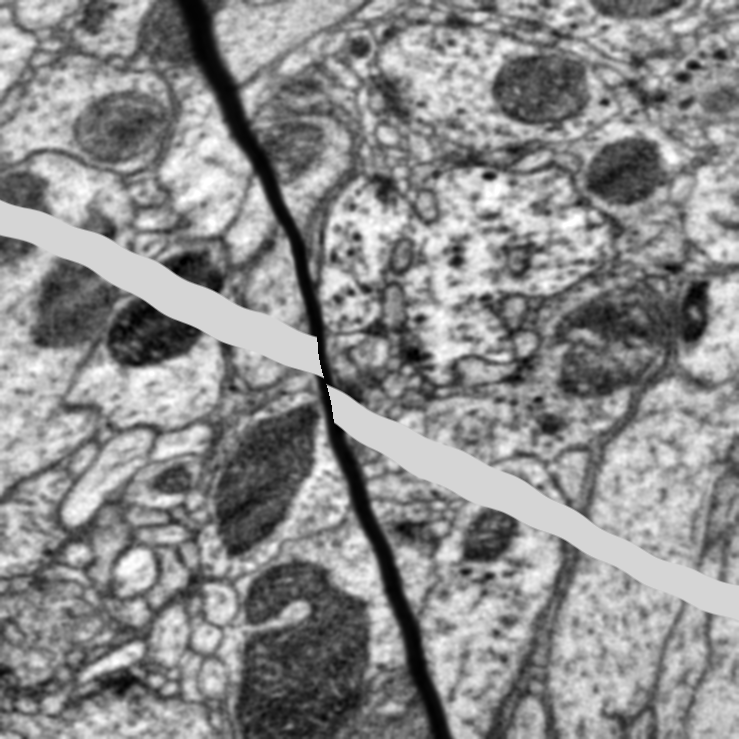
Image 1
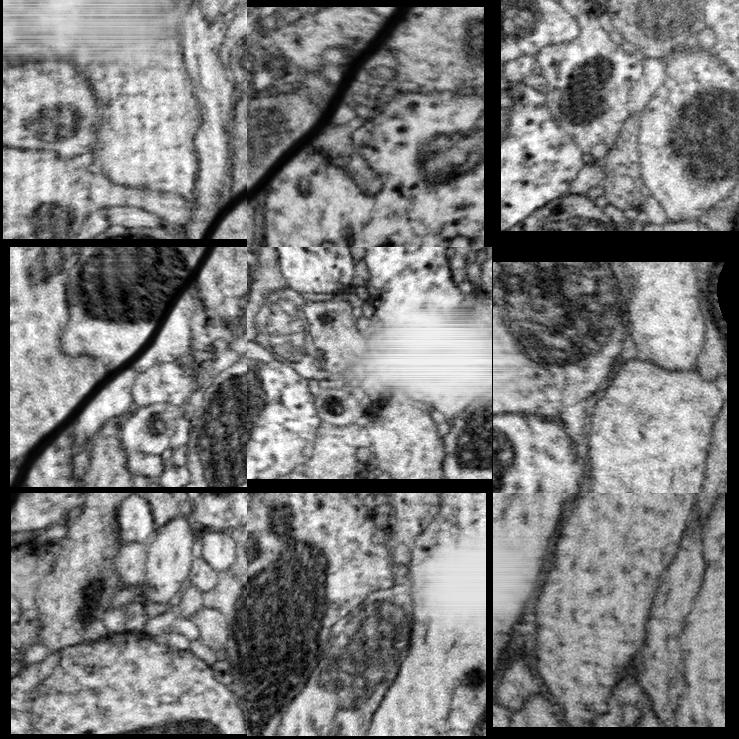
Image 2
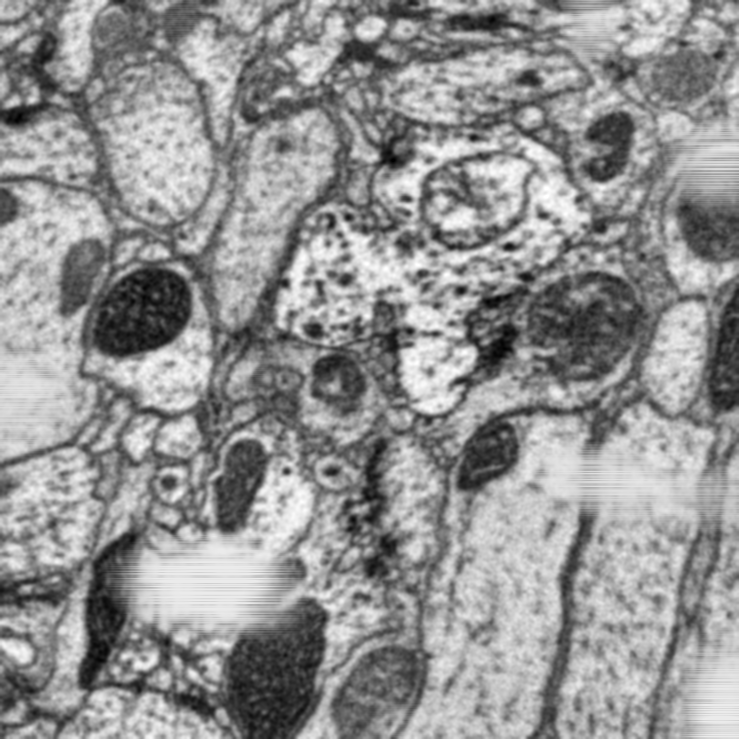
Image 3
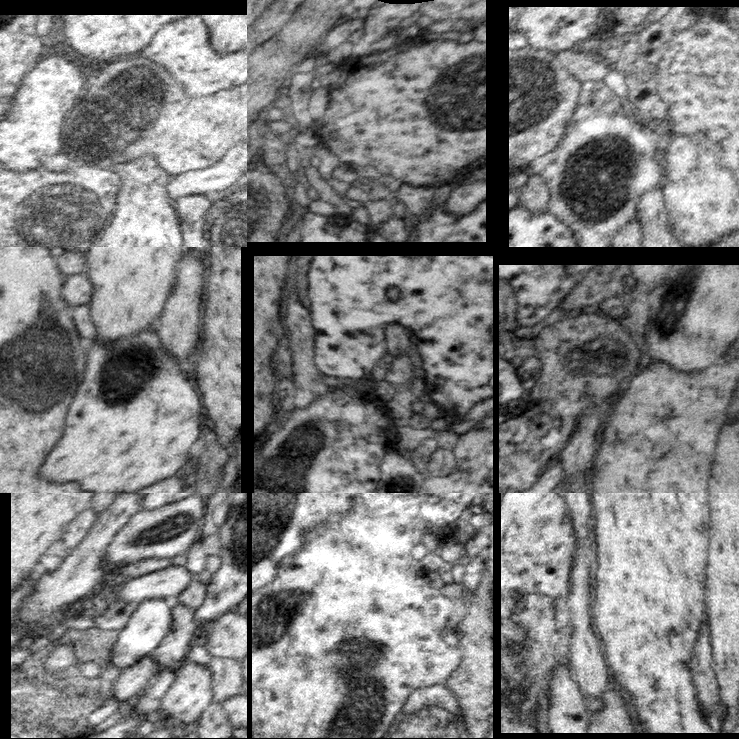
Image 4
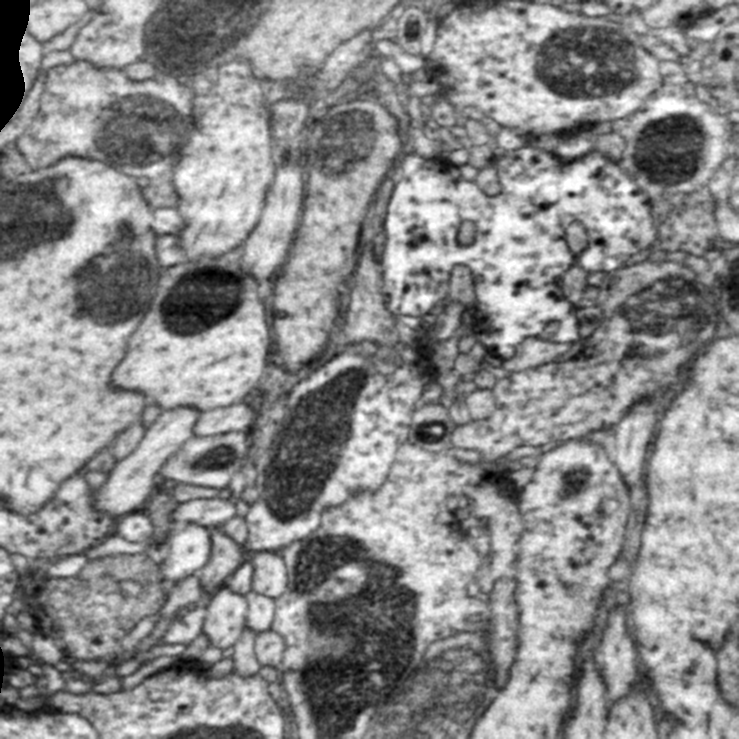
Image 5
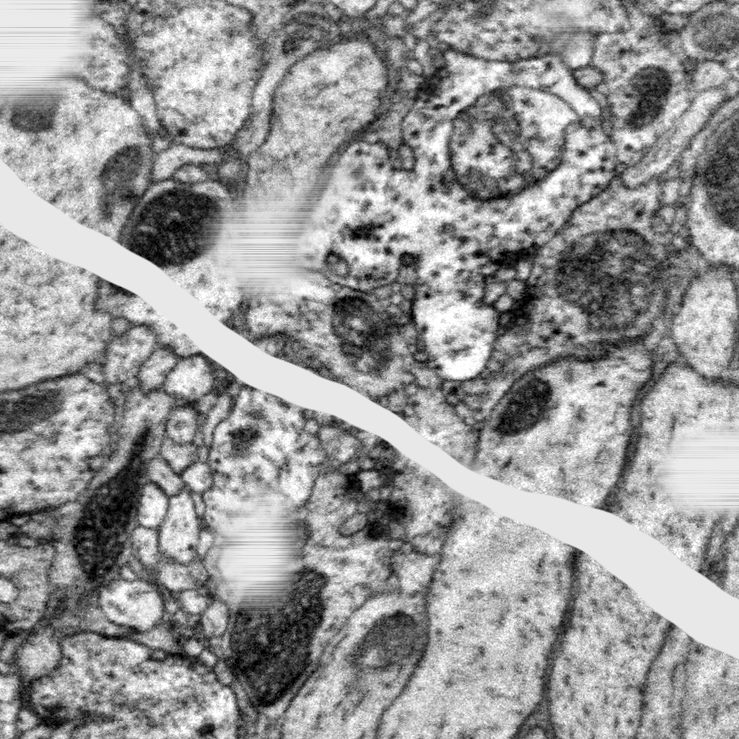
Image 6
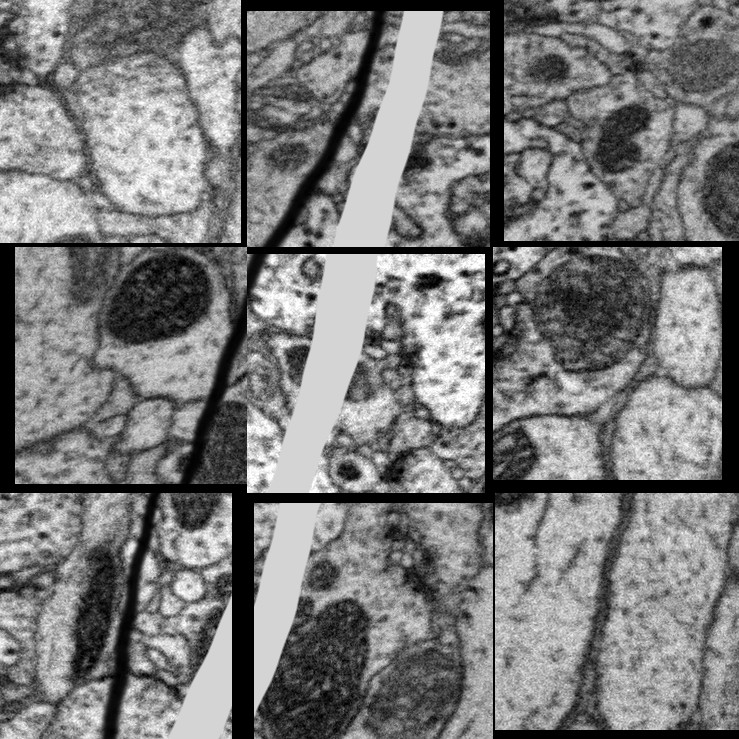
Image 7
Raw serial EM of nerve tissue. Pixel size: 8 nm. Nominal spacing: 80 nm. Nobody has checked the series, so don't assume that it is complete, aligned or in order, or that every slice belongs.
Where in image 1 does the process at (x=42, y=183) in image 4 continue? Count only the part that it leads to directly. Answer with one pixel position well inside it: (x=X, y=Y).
(x=118, y=120)

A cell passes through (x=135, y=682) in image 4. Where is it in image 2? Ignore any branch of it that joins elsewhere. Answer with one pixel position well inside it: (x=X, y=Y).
(x=131, y=562)

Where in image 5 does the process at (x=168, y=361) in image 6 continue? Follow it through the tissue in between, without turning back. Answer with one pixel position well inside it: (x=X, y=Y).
(x=129, y=484)

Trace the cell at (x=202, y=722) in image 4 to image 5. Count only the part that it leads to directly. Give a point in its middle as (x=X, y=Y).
(x=245, y=663)

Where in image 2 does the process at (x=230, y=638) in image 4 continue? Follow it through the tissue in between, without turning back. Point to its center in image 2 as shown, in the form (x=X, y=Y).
(x=218, y=547)

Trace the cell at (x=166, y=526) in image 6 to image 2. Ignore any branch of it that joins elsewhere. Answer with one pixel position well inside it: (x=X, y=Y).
(x=169, y=559)

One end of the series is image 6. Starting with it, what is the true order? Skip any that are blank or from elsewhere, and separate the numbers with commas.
6, 3, 7, 2, 1, 5, 4

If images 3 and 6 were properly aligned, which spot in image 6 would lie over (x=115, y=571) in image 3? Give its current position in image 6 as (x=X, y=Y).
(x=112, y=512)

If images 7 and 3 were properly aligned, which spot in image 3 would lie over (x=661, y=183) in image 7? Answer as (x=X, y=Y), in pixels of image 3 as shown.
(x=640, y=196)

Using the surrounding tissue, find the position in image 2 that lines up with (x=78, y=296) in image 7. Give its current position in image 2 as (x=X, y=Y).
(x=48, y=262)

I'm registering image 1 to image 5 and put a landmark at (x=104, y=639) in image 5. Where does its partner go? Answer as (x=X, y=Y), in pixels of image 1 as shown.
(x=40, y=663)

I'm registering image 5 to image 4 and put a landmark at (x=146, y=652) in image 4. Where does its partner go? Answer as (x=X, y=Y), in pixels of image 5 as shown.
(x=183, y=581)

